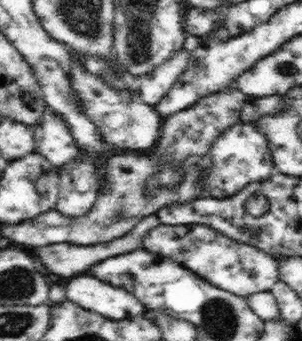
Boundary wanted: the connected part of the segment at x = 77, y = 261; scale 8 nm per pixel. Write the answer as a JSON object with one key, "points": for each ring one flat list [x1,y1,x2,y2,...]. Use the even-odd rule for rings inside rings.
{"points":[[136,233,91,246,59,243,47,244,43,248,34,247,34,250,48,272,75,276,105,258,127,254,142,247,143,238]]}

